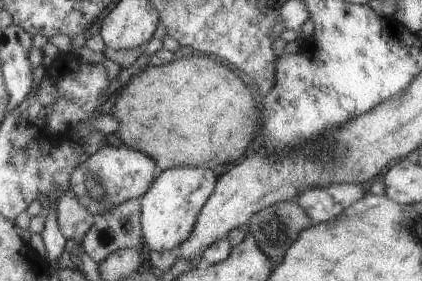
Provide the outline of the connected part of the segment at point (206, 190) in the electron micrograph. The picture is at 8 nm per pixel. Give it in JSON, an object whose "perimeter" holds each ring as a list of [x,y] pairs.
{"perimeter":[[[190,166],[164,170],[155,178],[139,198],[142,237],[151,251],[176,251],[192,235],[199,211],[213,194],[216,182],[213,170]]]}

